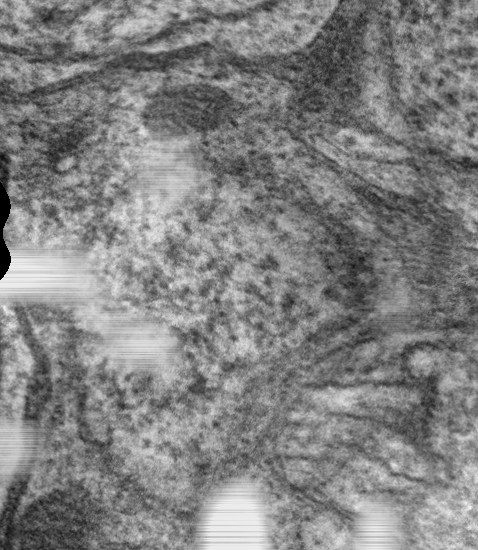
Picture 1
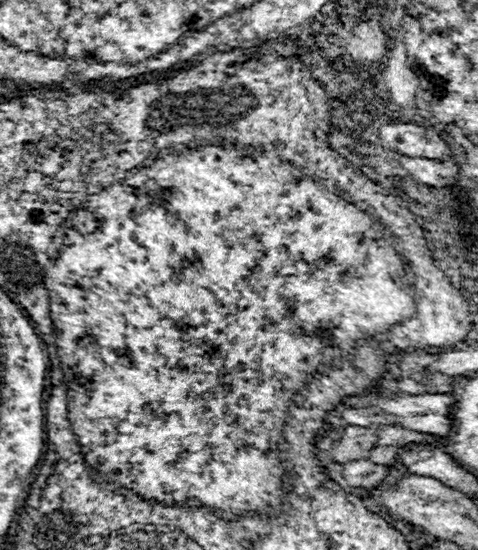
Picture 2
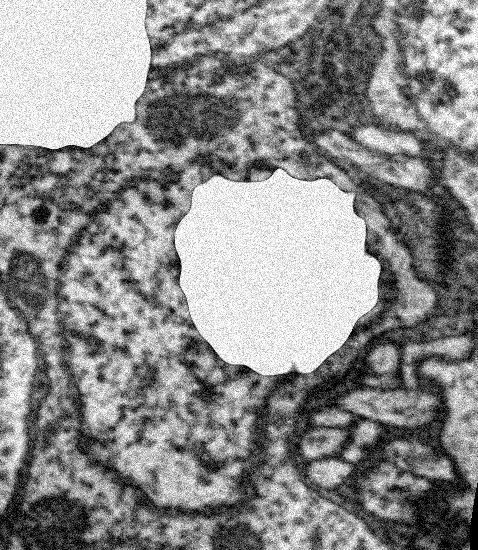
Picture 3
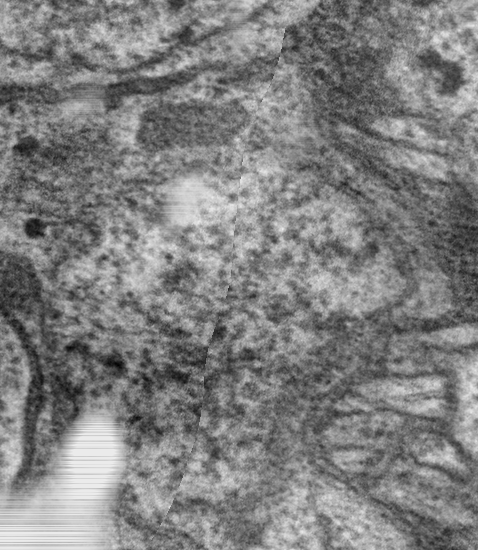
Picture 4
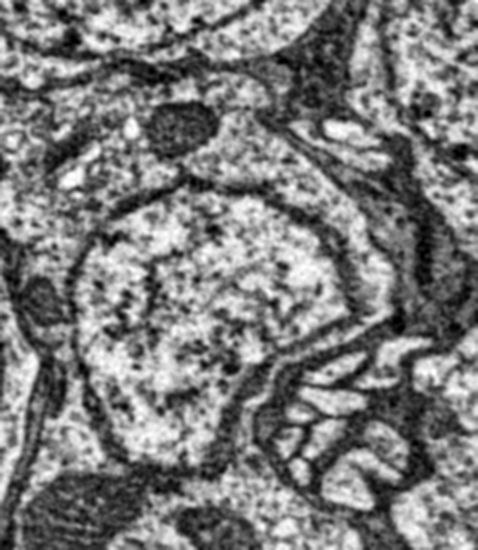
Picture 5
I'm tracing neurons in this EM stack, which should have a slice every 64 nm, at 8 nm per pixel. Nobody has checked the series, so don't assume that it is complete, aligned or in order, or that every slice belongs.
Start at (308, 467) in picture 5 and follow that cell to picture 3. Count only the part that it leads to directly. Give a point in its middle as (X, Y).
(330, 474)

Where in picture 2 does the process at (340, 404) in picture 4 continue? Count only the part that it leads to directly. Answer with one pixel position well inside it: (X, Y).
(367, 418)

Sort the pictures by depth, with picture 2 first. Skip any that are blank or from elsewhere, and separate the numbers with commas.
2, 4, 3, 1, 5

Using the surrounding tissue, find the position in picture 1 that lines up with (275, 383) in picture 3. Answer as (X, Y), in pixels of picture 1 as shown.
(268, 382)

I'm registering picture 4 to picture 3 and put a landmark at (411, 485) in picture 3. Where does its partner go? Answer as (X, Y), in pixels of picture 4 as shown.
(415, 471)

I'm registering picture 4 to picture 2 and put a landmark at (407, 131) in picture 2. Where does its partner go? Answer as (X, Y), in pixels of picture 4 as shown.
(418, 123)

